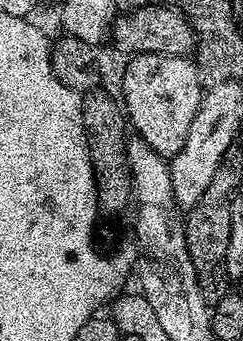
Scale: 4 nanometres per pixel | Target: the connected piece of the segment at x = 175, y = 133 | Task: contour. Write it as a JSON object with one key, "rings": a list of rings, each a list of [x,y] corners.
{"rings":[[[142,52],[131,57],[132,60],[124,68],[124,77],[120,80],[120,88],[124,91],[122,95],[122,108],[126,113],[127,119],[137,128],[139,139],[146,141],[150,147],[155,150],[160,156],[165,158],[171,158],[178,154],[178,150],[182,150],[182,146],[186,146],[186,134],[190,130],[190,122],[194,122],[194,114],[198,114],[200,109],[200,100],[203,98],[206,91],[205,85],[202,83],[202,77],[200,75],[200,69],[196,67],[195,63],[188,56],[167,56],[161,52]]]}

